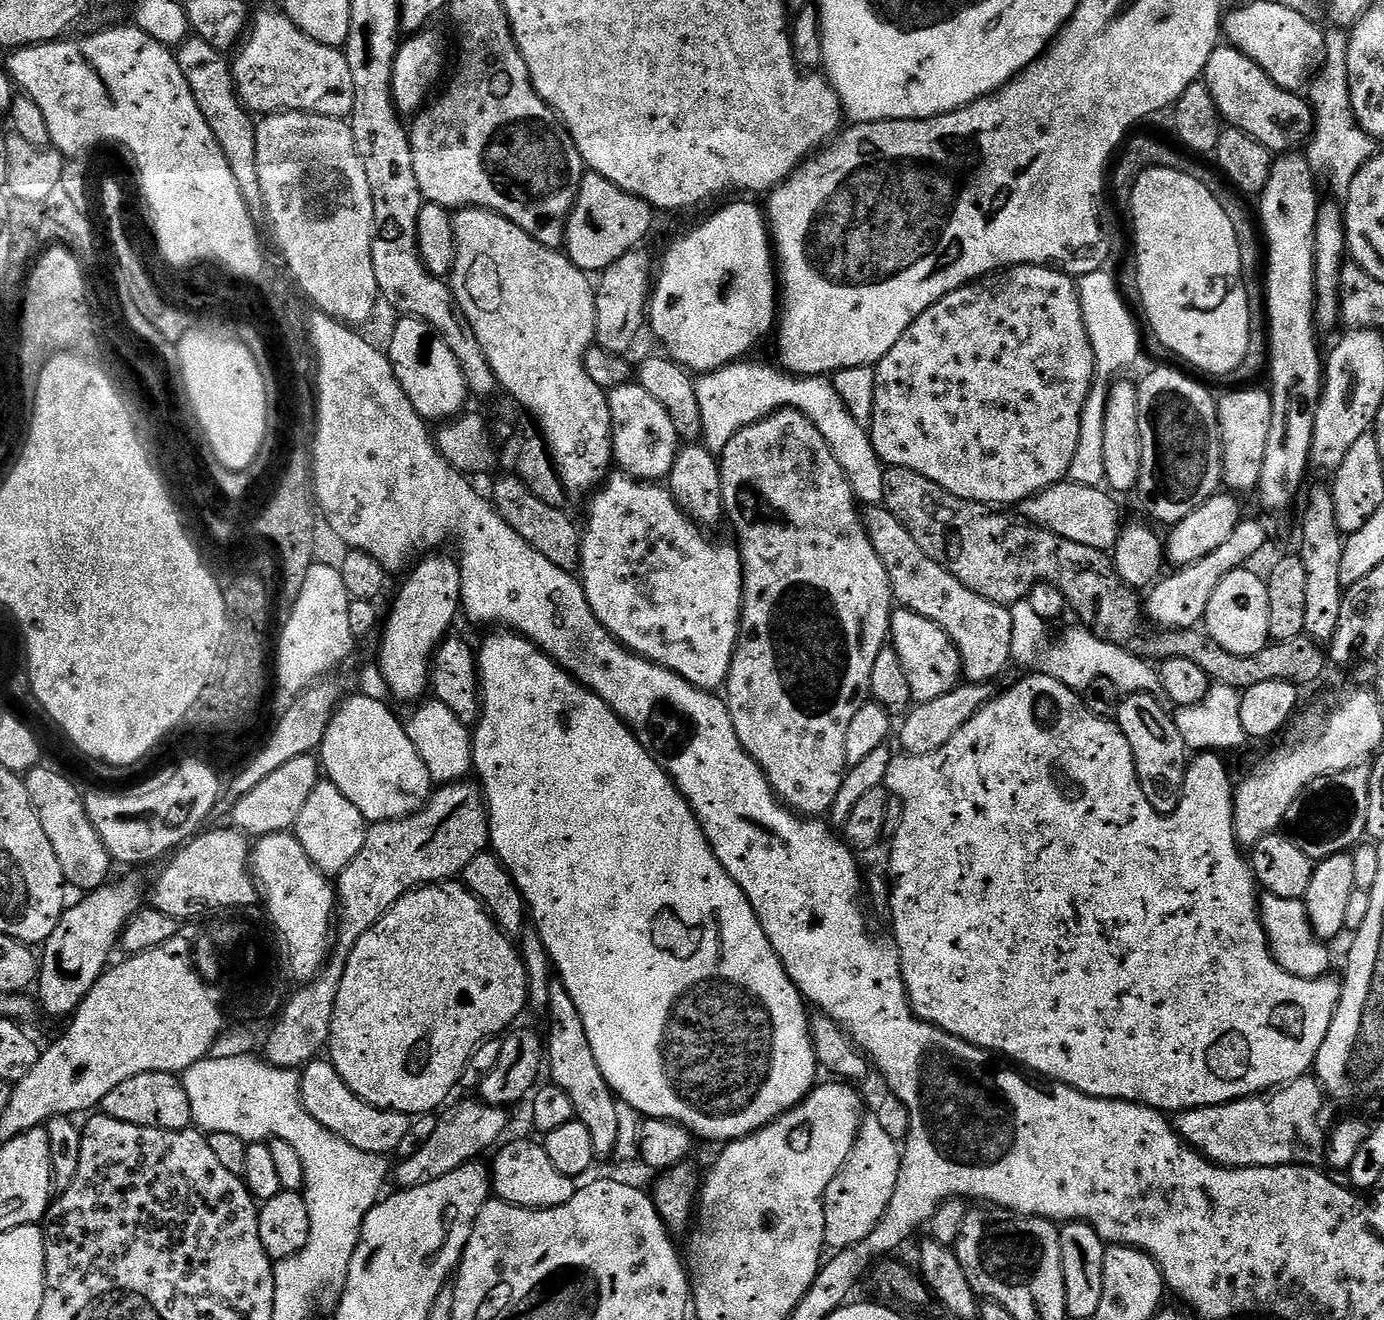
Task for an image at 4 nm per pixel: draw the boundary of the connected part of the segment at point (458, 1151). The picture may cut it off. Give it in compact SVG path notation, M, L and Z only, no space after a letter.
M480 1098L464 1100L453 1108L447 1108L439 1113L440 1121L430 1142L426 1142L426 1146L422 1146L422 1150L418 1150L414 1158L400 1160L397 1168L395 1165L394 1180L396 1176L397 1182L400 1183L397 1185L401 1189L422 1186L458 1170L458 1166L473 1163L477 1158L483 1157L480 1155L508 1128L509 1113L503 1108L485 1104Z

